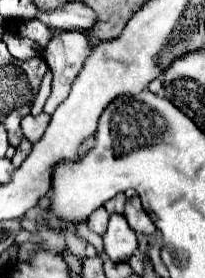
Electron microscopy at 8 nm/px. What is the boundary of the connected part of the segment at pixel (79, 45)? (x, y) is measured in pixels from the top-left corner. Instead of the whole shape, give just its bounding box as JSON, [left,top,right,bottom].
[43,31,91,113]

